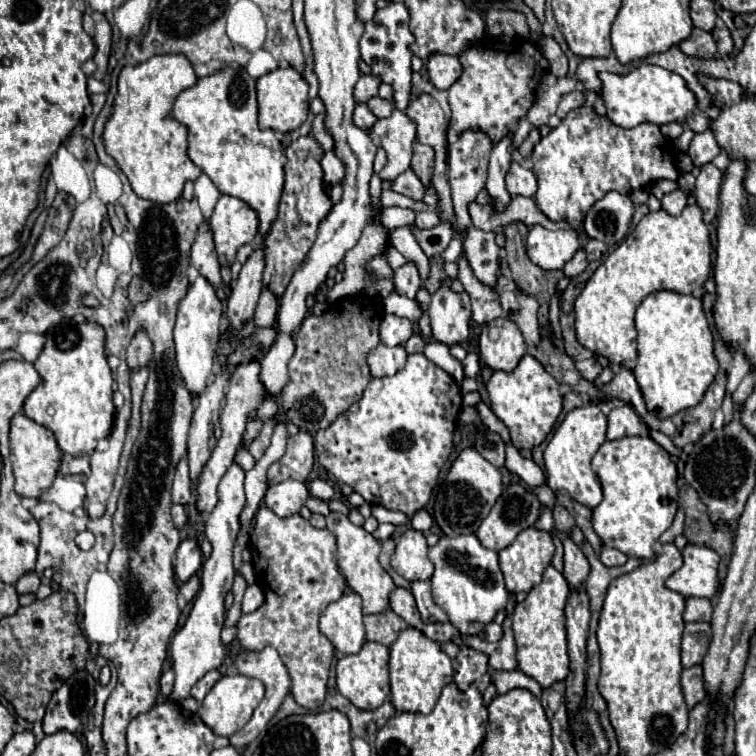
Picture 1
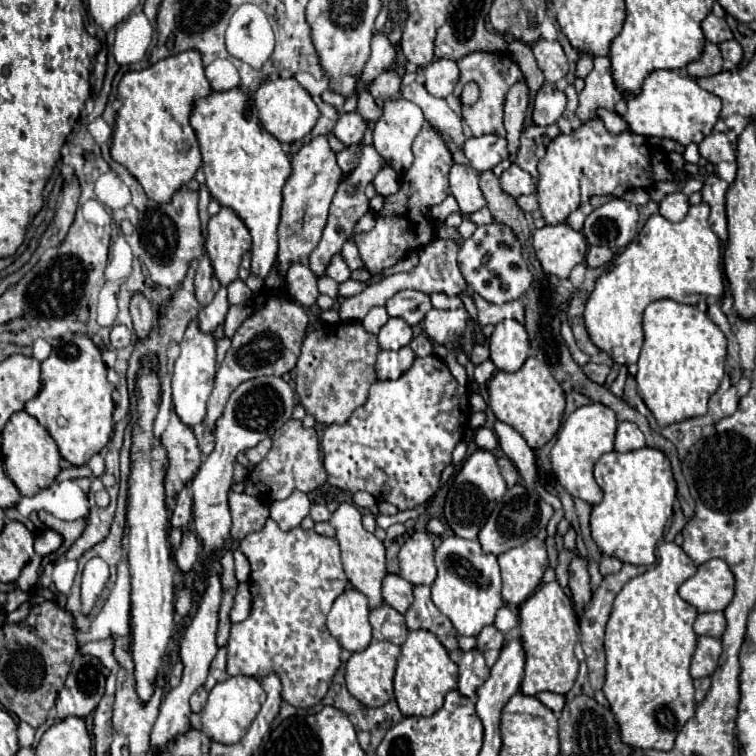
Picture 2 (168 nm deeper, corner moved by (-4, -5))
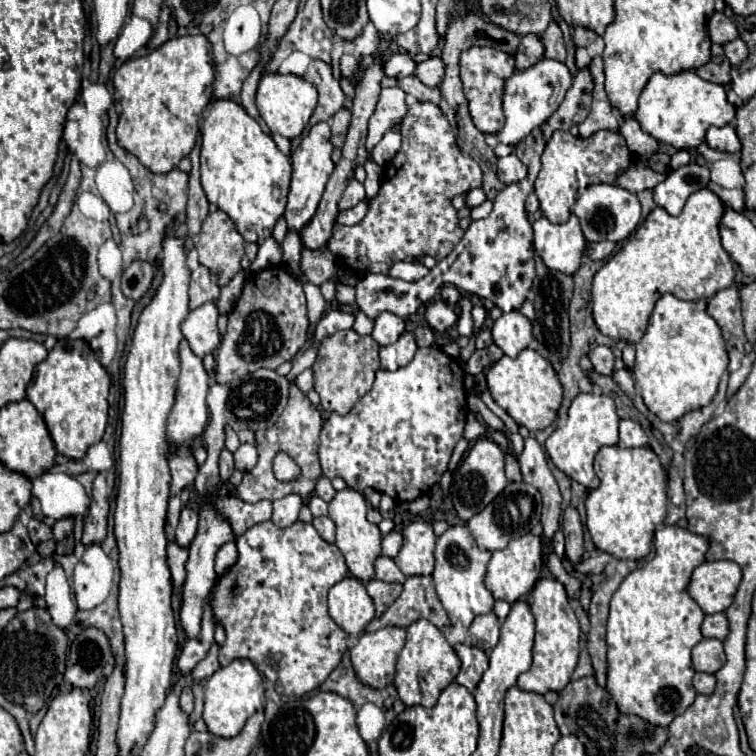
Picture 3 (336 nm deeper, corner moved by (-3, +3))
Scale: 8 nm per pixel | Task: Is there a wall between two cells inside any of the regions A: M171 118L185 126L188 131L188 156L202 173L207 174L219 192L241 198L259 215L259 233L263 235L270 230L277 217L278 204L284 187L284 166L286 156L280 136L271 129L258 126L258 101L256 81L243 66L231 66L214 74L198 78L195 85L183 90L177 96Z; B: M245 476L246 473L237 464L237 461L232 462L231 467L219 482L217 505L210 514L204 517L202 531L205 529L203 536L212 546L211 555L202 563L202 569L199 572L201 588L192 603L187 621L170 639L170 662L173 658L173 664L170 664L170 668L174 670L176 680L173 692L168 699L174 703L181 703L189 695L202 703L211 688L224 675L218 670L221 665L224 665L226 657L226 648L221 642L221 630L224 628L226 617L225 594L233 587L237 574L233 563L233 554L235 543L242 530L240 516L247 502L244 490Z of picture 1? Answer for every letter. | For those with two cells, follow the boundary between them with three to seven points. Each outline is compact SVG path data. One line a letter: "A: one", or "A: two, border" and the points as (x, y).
A: one
B: two, border (217, 669), (207, 671), (190, 688), (190, 694)

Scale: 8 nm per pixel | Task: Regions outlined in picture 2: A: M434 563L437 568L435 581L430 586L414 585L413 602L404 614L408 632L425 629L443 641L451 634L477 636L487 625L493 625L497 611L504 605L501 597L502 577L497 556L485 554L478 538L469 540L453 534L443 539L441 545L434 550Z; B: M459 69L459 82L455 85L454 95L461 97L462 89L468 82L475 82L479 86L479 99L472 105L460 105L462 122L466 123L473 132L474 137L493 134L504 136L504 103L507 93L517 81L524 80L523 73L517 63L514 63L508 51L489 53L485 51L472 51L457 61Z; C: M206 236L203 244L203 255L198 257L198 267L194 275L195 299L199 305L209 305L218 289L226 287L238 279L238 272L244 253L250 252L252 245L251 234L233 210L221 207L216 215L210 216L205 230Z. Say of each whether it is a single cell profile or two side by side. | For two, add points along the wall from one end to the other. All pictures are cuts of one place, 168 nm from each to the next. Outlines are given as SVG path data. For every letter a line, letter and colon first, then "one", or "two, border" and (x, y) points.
A: two, border (431, 585), (430, 598), (448, 618), (455, 633)
B: one
C: two, border (203, 253), (208, 257), (214, 275), (222, 286)

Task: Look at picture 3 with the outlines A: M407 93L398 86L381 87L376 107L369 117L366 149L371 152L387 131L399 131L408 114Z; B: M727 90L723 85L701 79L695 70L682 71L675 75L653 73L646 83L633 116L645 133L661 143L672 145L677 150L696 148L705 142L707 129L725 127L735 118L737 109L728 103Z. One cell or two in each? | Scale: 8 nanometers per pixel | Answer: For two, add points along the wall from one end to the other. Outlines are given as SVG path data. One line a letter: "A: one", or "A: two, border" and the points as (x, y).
A: one
B: one

